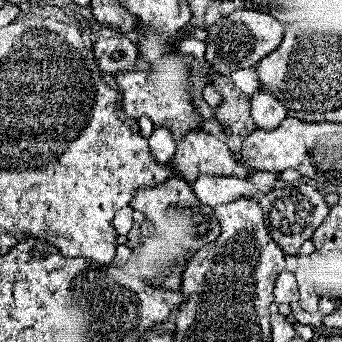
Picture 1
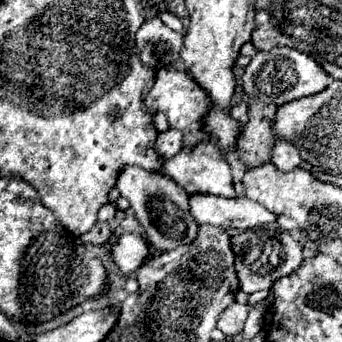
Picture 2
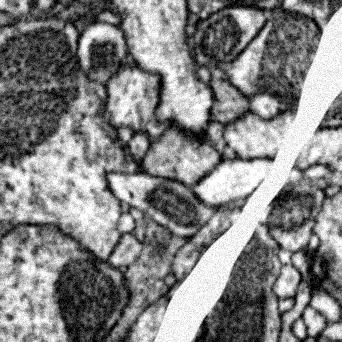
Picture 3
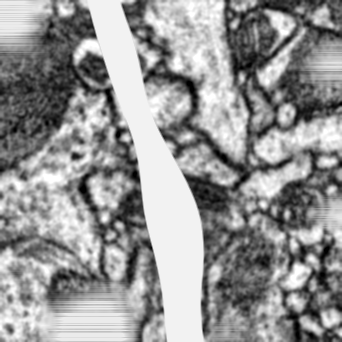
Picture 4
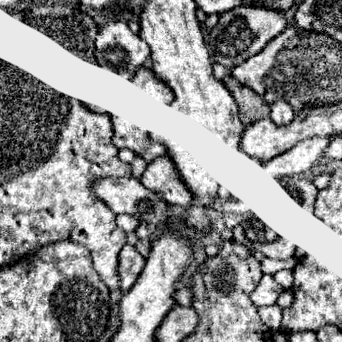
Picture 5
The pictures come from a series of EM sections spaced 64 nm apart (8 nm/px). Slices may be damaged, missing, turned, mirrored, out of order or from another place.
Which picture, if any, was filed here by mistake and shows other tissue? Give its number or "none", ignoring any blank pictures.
none

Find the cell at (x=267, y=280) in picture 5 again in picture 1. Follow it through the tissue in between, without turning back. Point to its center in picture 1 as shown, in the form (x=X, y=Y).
(x=286, y=287)

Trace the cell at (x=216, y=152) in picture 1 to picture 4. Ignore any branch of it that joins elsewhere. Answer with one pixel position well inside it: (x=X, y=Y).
(x=203, y=162)

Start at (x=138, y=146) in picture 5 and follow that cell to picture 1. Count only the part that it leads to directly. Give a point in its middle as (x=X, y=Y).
(x=146, y=94)

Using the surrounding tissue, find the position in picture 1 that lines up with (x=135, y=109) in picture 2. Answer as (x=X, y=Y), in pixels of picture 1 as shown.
(x=114, y=127)

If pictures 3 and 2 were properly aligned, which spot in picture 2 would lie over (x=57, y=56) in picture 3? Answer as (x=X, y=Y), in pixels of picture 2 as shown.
(x=116, y=28)

